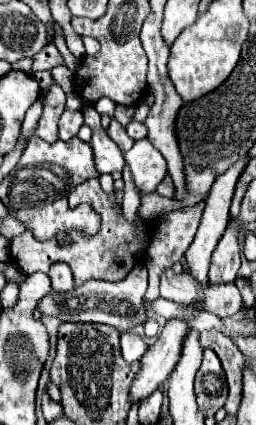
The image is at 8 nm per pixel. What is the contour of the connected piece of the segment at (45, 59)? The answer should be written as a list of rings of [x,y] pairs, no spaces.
[[[49,45],[39,55],[33,57],[31,73],[35,73],[35,71],[49,71],[49,69],[53,69],[59,63],[63,63],[63,57],[59,55],[59,51],[57,51],[55,45]]]

